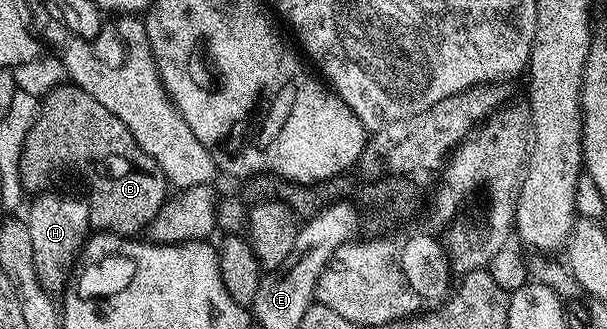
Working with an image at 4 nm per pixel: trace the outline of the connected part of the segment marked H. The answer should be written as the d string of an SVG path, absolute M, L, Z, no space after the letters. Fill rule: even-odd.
M41 192L34 197L37 199L29 206L27 221L31 232L31 248L35 252L35 272L39 276L39 284L43 284L43 288L49 294L61 296L64 295L71 281L81 249L84 248L86 240L91 237L89 204L84 197L72 198L69 194L49 193Z

